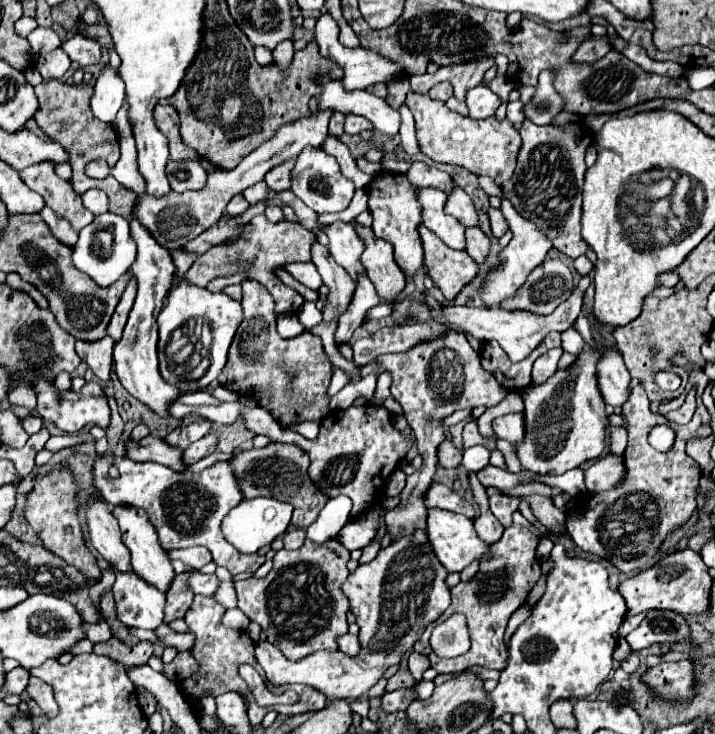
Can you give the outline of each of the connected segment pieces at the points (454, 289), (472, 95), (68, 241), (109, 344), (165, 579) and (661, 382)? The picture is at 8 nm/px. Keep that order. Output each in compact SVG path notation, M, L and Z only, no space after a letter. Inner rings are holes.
M424 224L418 226L418 234L424 246L424 266L428 276L442 290L444 298L454 298L462 286L476 276L478 264L464 250L448 248Z
M484 84L470 88L466 94L466 106L470 118L488 118L500 106L500 98Z
M46 206L44 210L40 210L38 214L42 216L42 220L50 226L52 234L54 234L62 244L66 244L66 246L74 246L74 244L76 244L78 234L70 230L70 226L68 226L68 222L64 222L64 218L58 218L48 206Z
M104 336L102 340L96 340L96 342L76 340L76 352L78 352L78 356L90 366L90 370L100 380L110 380L112 350L114 350L114 340L110 336Z
M114 506L112 514L114 514L114 518L120 524L122 542L130 550L132 570L136 570L136 574L140 574L148 584L156 586L158 590L162 590L162 592L168 590L168 584L174 578L174 568L172 568L170 558L164 554L164 550L162 550L162 546L158 542L158 534L156 534L156 530L152 530L150 520L144 514L144 510L136 508L136 506Z
M658 370L654 374L654 382L667 391L674 391L680 387L682 380L678 374L674 374L670 370Z

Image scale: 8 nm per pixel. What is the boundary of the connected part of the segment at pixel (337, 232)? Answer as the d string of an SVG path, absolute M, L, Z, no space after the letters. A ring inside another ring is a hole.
M334 222L326 228L326 236L330 240L328 244L330 256L350 274L354 282L358 280L360 274L366 274L366 268L360 262L360 256L364 252L364 242L360 242L350 224Z

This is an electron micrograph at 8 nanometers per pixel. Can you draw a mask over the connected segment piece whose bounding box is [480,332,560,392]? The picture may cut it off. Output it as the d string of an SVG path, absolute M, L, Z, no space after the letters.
M550 332L542 340L542 344L536 350L532 350L532 354L528 358L514 364L514 362L510 362L510 358L504 354L504 350L500 348L500 344L496 340L488 340L482 344L480 358L482 358L482 366L488 366L488 370L496 376L500 386L504 386L506 390L522 392L524 388L530 386L530 372L532 372L534 360L554 346L560 346L558 332Z

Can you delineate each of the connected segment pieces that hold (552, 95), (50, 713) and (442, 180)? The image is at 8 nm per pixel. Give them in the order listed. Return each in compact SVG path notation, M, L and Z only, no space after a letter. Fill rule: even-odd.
M542 72L534 98L524 106L526 118L530 118L538 126L546 126L558 112L562 112L562 106L562 98L552 86L552 72Z
M30 676L30 682L26 686L26 694L42 708L42 712L48 716L48 718L54 718L56 716L56 710L54 710L54 698L52 698L52 688L42 682L40 678L34 678Z
M412 162L410 170L406 172L406 178L410 180L412 186L432 186L432 188L440 188L444 192L448 192L450 186L450 176L444 170L438 170L434 166L428 166L426 162Z

